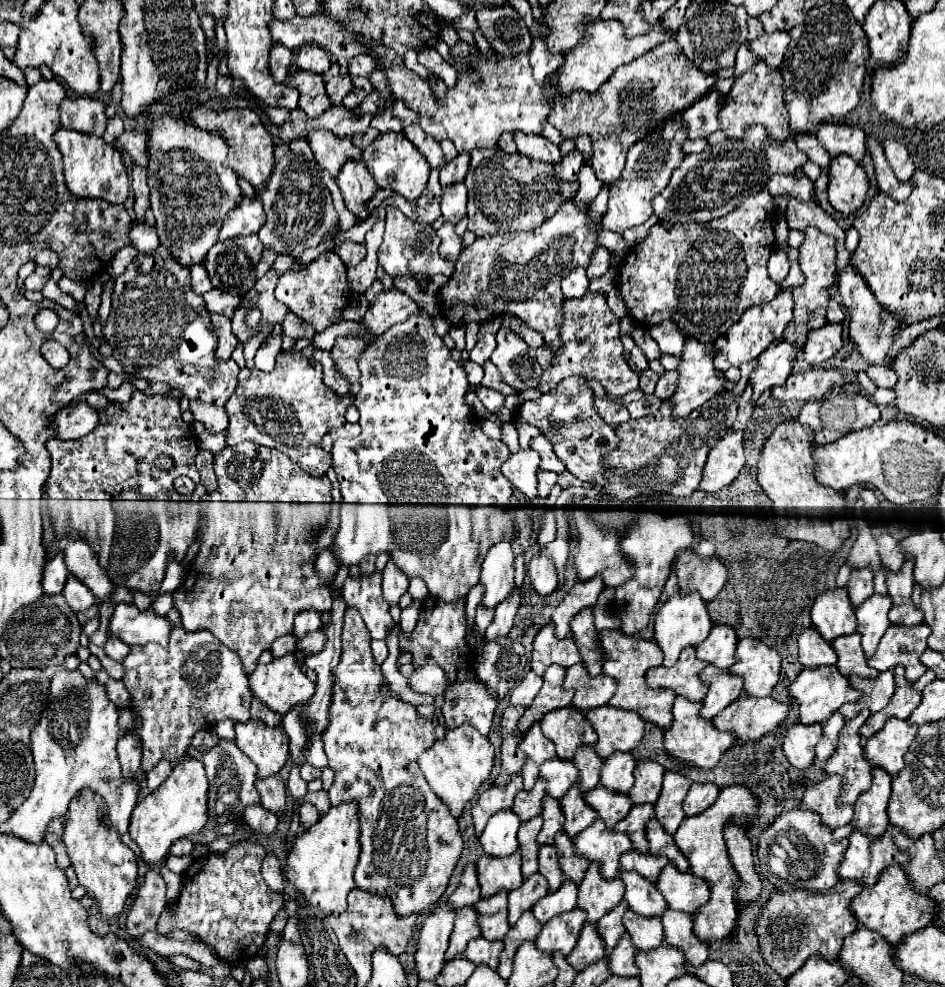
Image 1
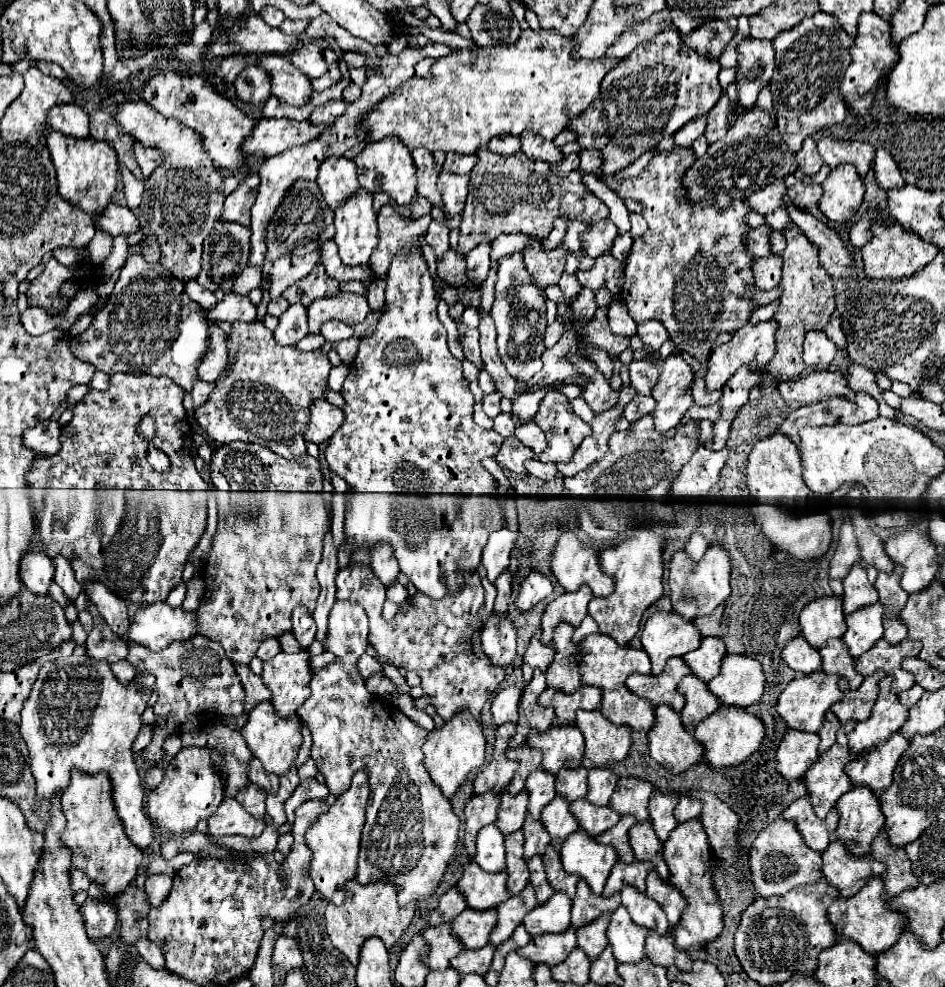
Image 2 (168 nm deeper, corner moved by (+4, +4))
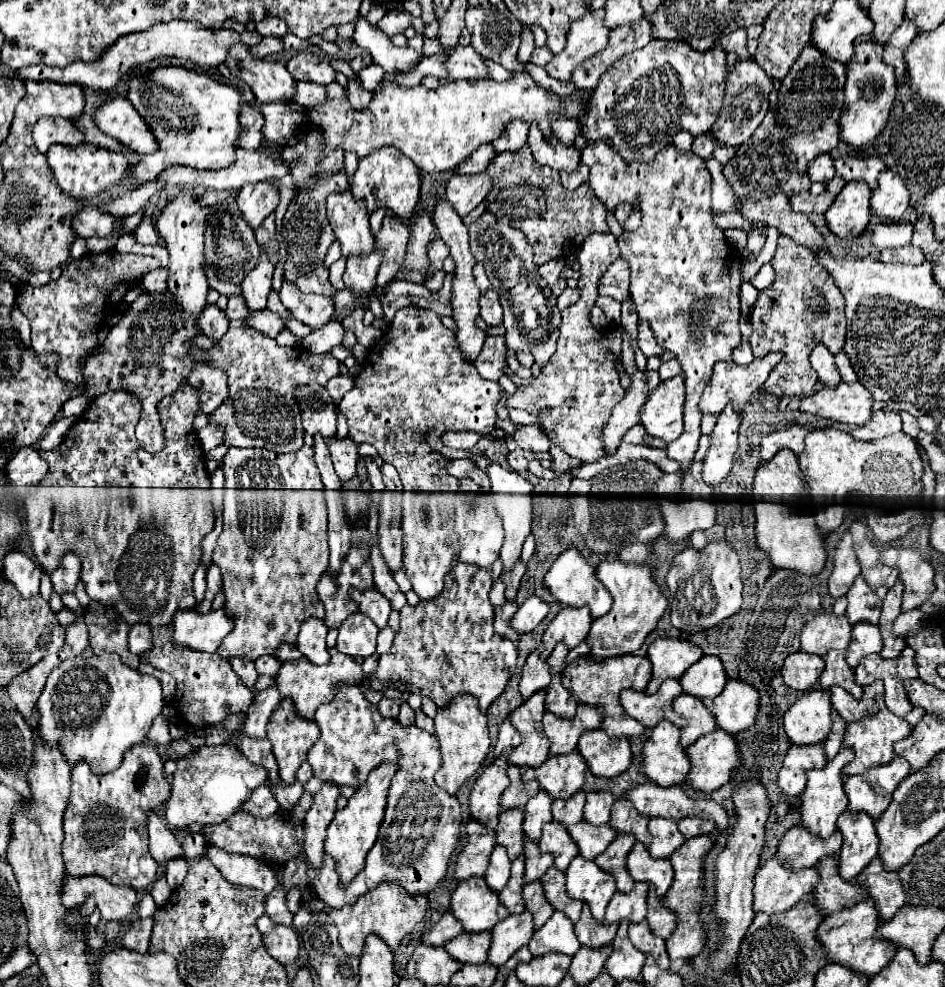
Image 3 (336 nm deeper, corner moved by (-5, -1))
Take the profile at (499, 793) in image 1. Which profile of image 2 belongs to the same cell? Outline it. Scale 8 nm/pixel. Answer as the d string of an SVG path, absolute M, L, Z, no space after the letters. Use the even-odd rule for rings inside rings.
M482 795L482 797L472 797L466 803L464 815L466 815L466 835L464 835L464 847L470 859L476 855L476 833L496 821L496 811L498 811L500 797L498 795Z

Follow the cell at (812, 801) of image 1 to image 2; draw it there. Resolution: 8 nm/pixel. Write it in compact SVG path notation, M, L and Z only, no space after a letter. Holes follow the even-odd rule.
M806 795L806 797L800 797L798 801L794 801L790 807L786 807L782 811L782 817L788 821L794 821L796 829L802 833L804 843L808 847L812 847L814 851L828 849L828 843L830 843L828 833L832 829L836 829L836 819L838 819L834 809L828 813L826 819L816 819L816 813L812 811L810 799Z

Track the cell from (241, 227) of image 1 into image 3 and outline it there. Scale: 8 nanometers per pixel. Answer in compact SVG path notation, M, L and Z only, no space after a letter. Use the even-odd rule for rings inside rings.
M269 182L247 184L237 194L237 206L245 216L245 222L257 230L263 220L277 208L279 192Z

